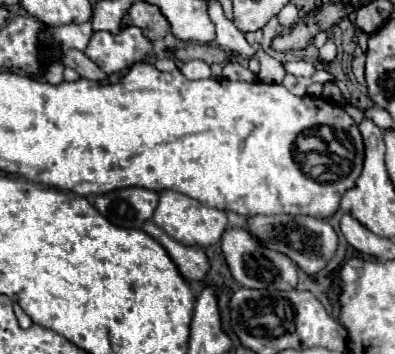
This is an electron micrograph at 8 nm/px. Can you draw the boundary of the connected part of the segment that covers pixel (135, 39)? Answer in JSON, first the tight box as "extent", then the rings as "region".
{"extent":[86,25,152,75],"region":[[[136,25],[122,27],[120,33],[94,31],[86,47],[86,55],[108,75],[126,71],[130,65],[142,61],[152,51],[152,41]]]}

